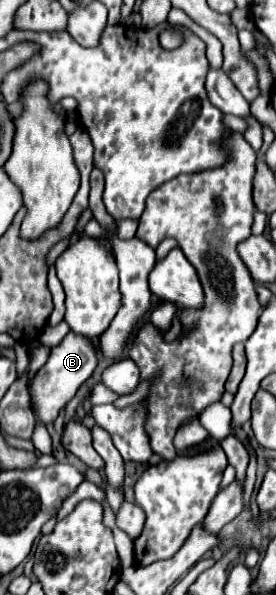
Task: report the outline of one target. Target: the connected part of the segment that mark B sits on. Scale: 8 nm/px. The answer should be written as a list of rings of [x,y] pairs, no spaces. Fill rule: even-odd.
[[[72,331],[62,339],[62,343],[58,347],[52,349],[48,363],[38,371],[38,375],[30,387],[32,405],[34,405],[34,413],[36,413],[38,421],[50,423],[58,417],[60,409],[76,395],[78,387],[94,373],[94,369],[98,365],[98,357],[100,357],[100,351],[88,337],[80,337]]]

